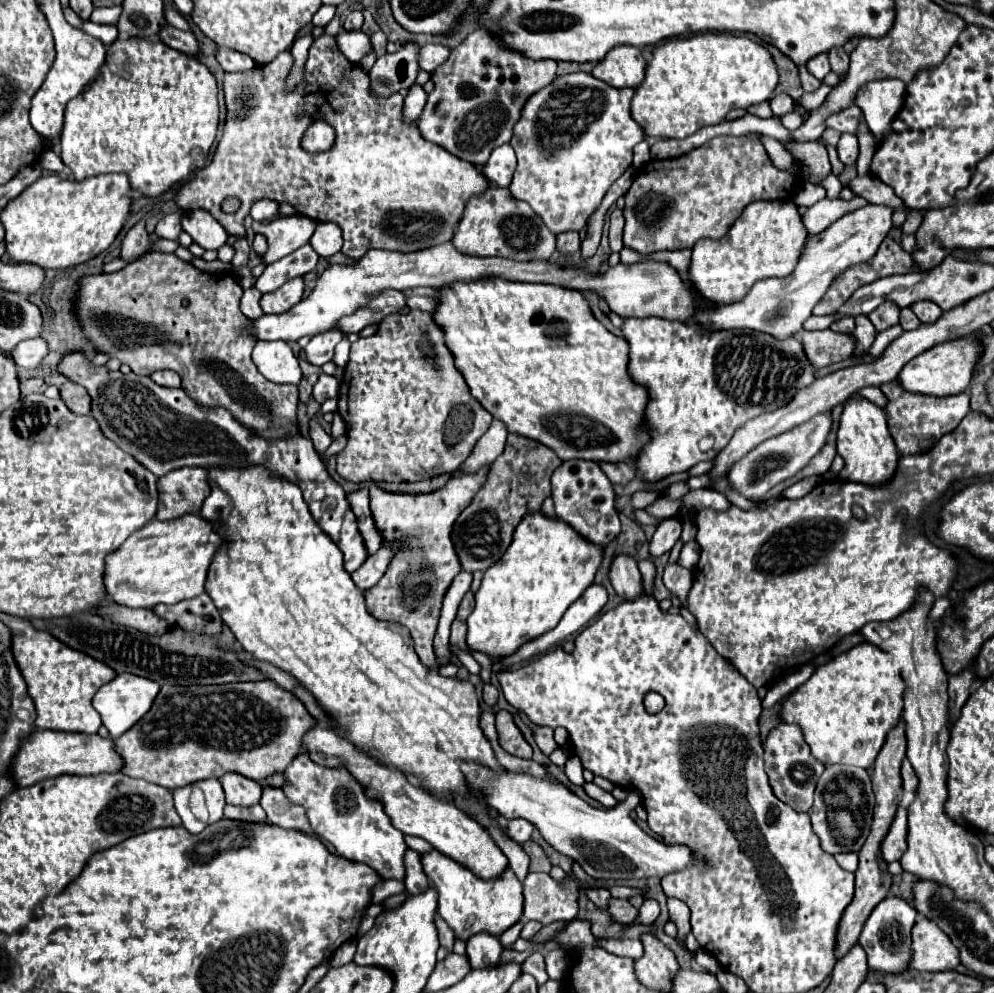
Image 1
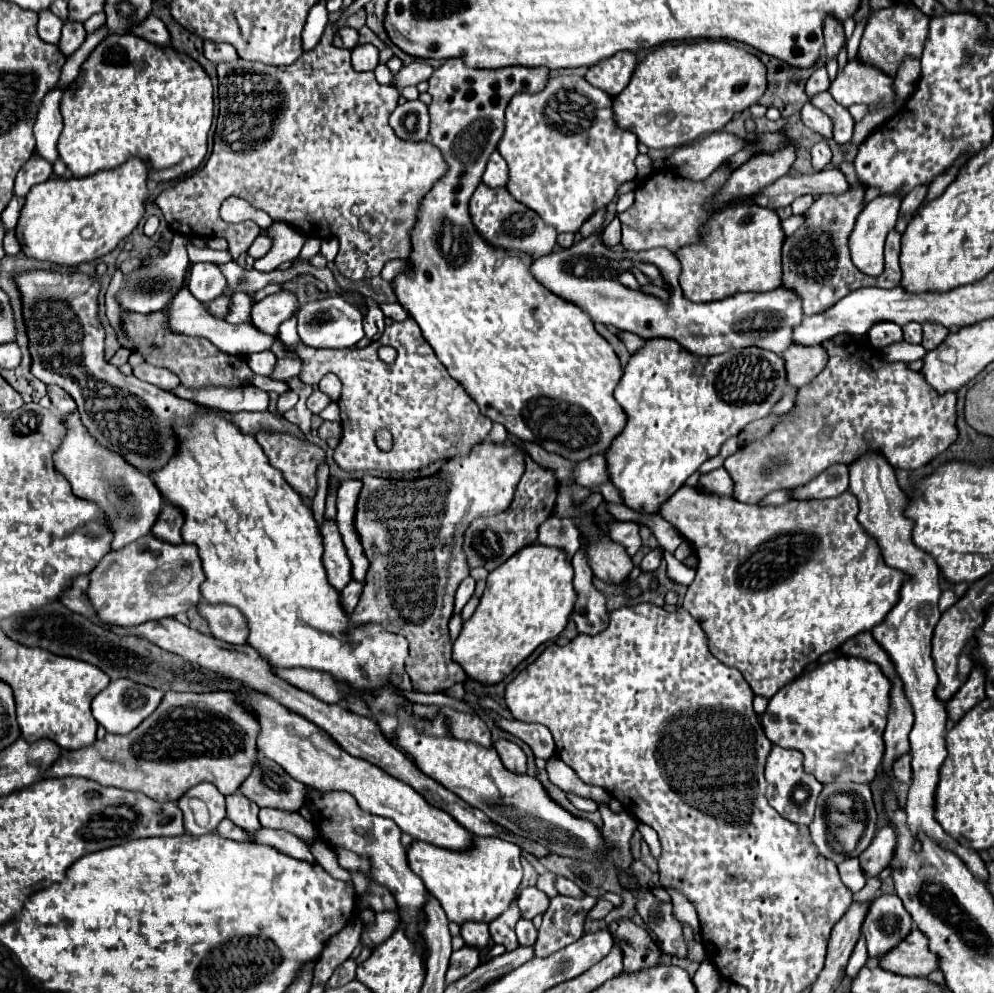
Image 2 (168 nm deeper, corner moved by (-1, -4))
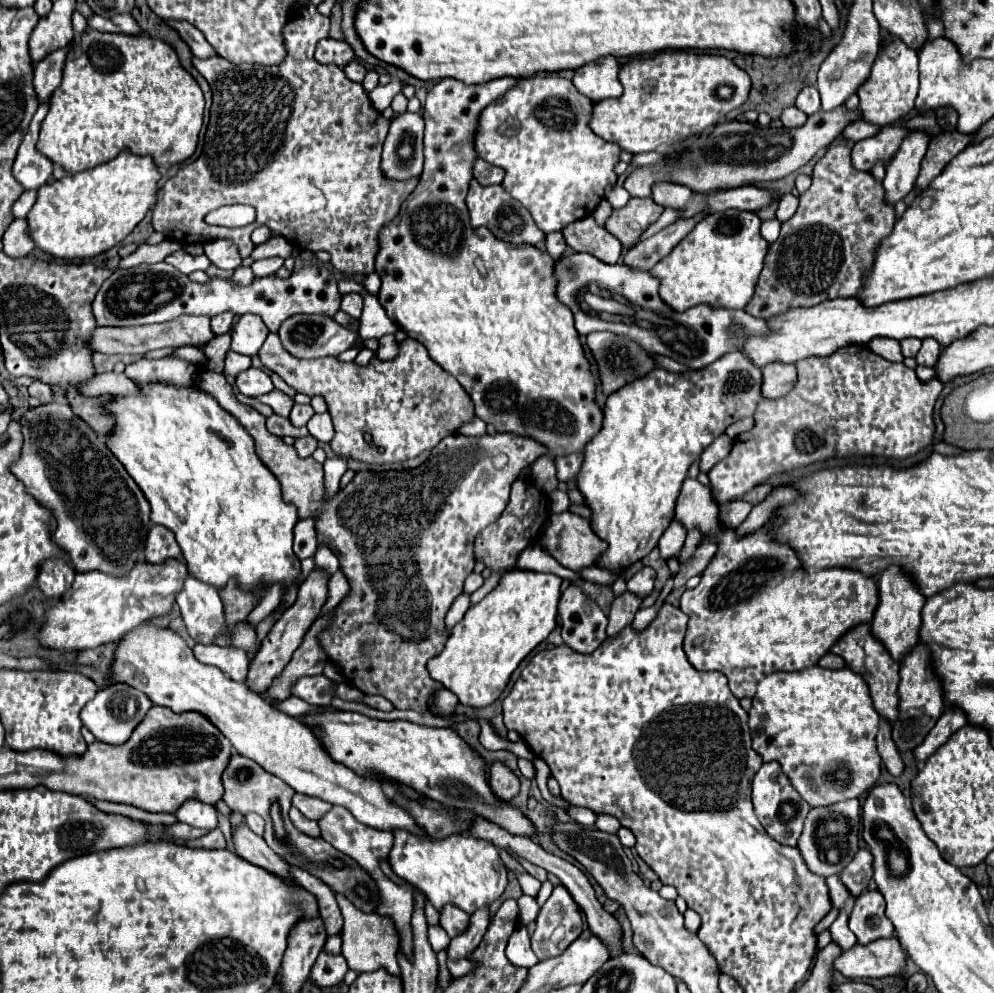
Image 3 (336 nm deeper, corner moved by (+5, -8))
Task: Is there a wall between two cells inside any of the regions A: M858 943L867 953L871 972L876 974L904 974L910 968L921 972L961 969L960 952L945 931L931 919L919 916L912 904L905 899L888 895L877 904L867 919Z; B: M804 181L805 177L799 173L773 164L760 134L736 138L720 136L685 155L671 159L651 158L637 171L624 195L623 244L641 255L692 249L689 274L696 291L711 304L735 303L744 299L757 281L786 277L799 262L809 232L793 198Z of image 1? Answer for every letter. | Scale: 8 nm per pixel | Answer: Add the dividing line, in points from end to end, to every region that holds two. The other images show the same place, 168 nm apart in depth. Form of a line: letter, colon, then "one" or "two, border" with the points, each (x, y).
A: two, border (920, 916), (914, 922), (911, 930), (912, 956), (909, 964), (910, 967)
B: two, border (792, 200), (787, 198), (755, 200), (742, 211), (721, 238), (701, 238), (692, 248)

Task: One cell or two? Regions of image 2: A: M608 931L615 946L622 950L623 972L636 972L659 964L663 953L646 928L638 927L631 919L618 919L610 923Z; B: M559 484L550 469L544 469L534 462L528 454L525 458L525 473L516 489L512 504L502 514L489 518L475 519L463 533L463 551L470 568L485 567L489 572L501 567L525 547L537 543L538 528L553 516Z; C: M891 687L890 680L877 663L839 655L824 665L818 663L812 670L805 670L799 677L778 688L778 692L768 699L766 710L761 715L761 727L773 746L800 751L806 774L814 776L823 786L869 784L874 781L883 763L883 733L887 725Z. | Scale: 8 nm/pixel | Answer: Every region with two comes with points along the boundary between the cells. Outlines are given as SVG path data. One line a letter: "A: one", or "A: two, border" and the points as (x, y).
A: one
B: one
C: one

